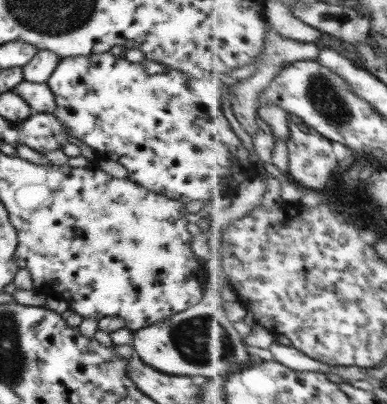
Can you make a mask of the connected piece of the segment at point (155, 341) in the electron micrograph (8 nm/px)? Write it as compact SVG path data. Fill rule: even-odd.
M219 280L204 290L198 304L170 318L160 320L133 333L132 346L148 366L174 376L229 376L244 365L253 364L252 352L244 342L243 327L230 321L230 290ZM212 372L212 374L208 374Z

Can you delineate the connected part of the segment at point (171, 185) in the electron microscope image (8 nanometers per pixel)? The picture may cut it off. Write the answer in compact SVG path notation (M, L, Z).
M101 52L88 56L63 58L57 64L56 70L52 72L47 85L51 88L57 102L57 107L53 112L54 116L64 124L71 136L75 136L85 145L92 148L98 157L114 160L114 162L122 164L128 171L128 179L141 187L147 188L149 191L156 192L156 194L164 195L174 200L184 200L184 202L224 198L227 196L227 192L232 192L233 190L238 192L243 182L253 181L261 174L259 169L261 162L256 158L250 140L243 135L237 124L230 124L230 118L226 118L226 114L224 114L224 104L226 104L224 84L218 82L217 79L213 82L208 82L208 78L196 79L188 76L188 74L182 74L180 70L164 66L154 60L145 58L141 62L132 63L127 61L125 57L114 56L110 52Z

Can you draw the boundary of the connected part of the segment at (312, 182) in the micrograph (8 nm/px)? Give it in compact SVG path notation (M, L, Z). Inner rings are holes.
M291 112L290 126L293 132L288 142L291 154L292 180L298 186L304 187L306 191L313 189L320 192L329 186L330 178L332 178L334 170L338 168L338 156L334 152L334 141L308 124L303 117L291 114Z

